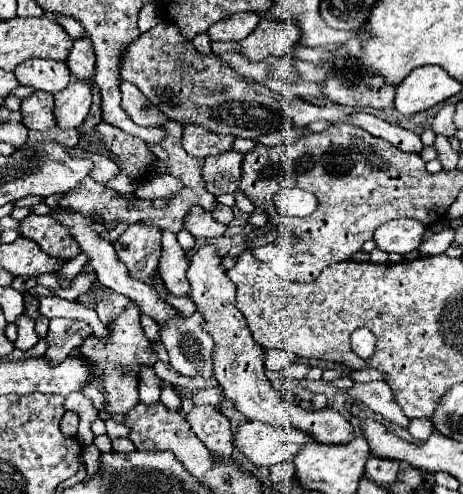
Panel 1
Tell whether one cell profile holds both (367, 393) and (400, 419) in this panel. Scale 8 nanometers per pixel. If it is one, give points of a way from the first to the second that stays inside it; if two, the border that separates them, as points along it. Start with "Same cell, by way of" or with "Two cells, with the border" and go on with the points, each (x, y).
Same cell, by way of (372, 400)

